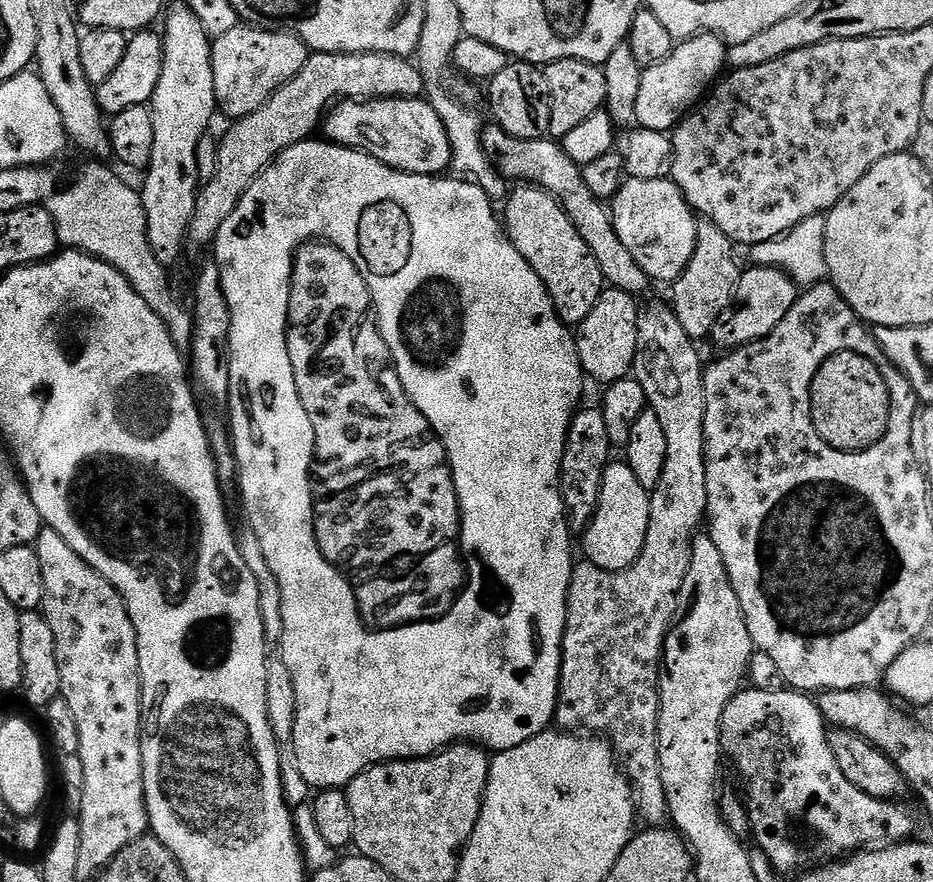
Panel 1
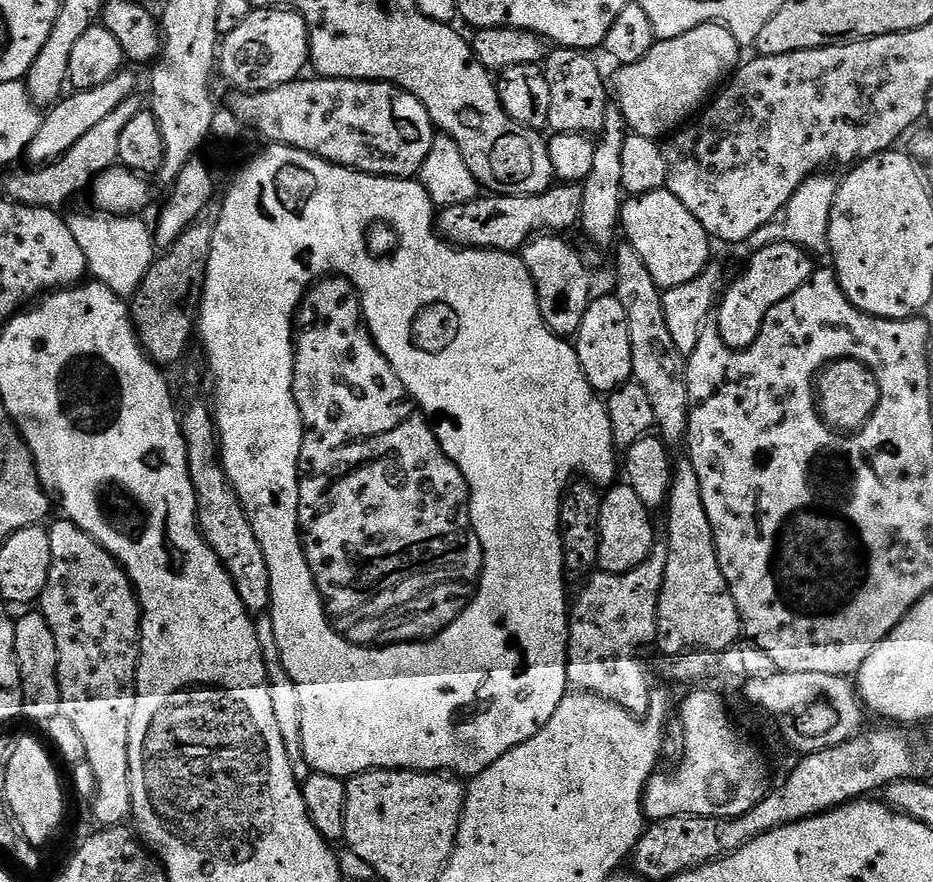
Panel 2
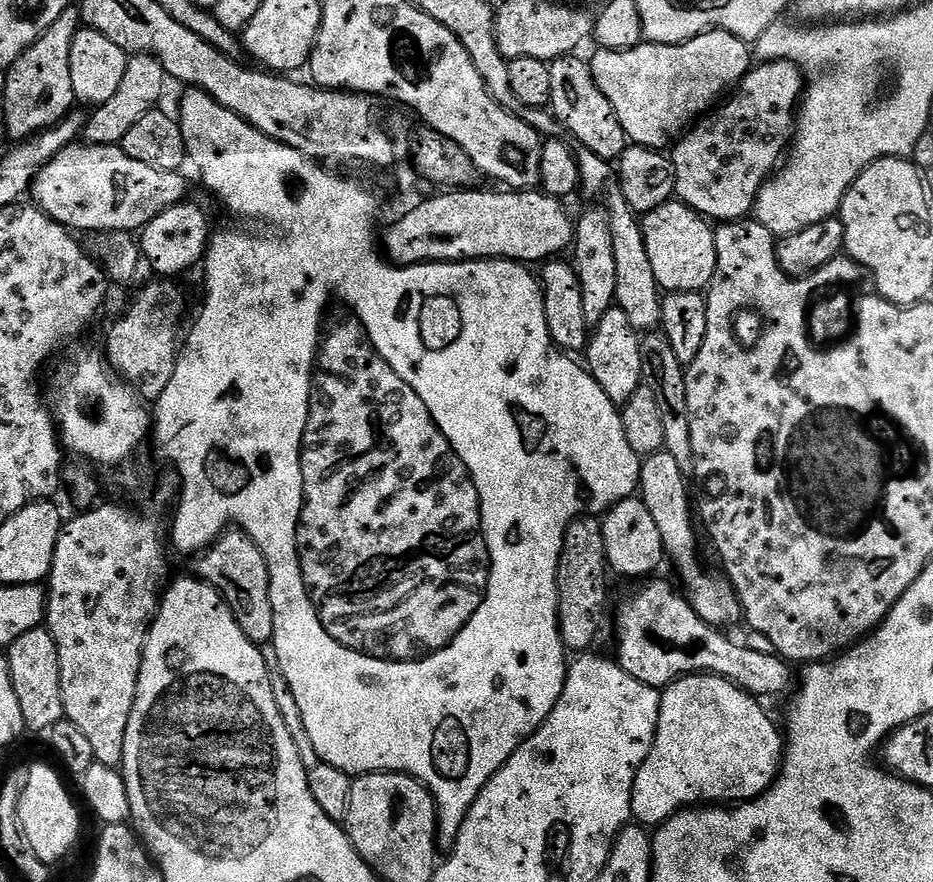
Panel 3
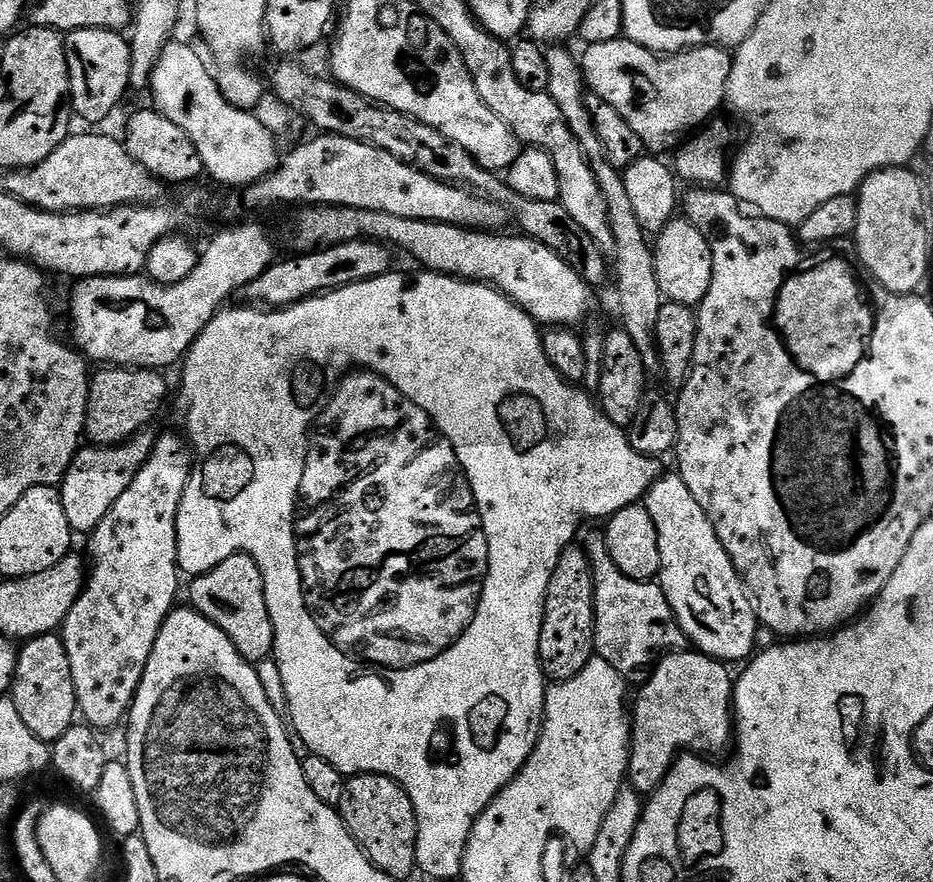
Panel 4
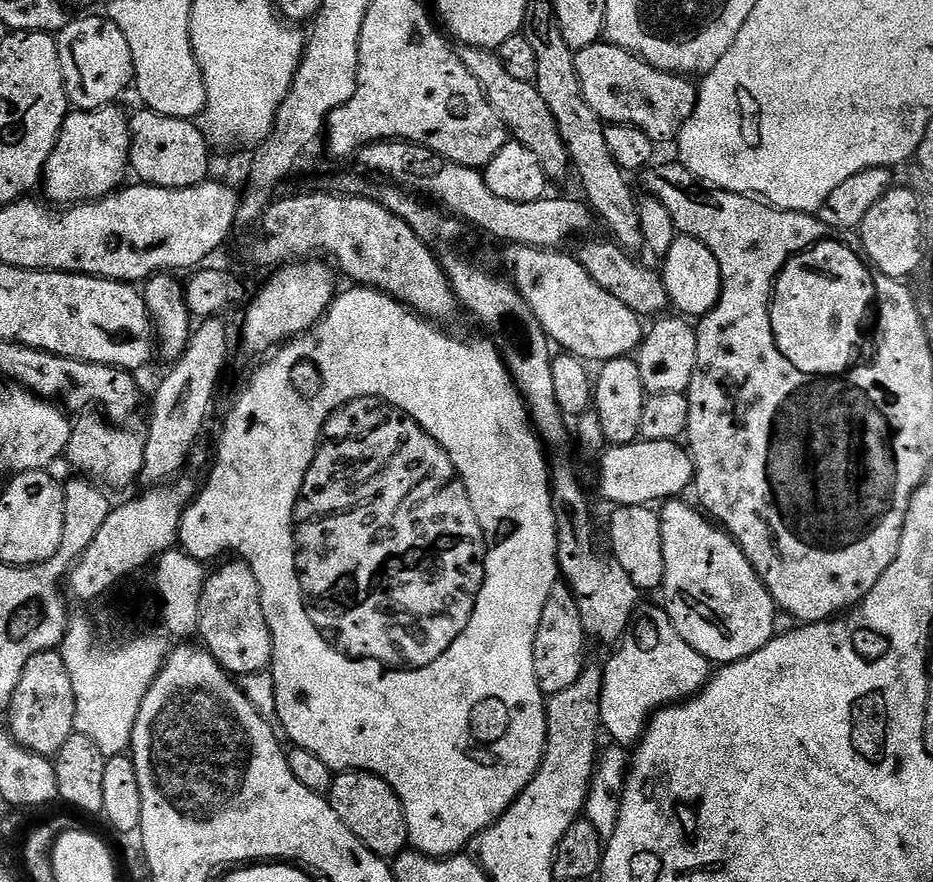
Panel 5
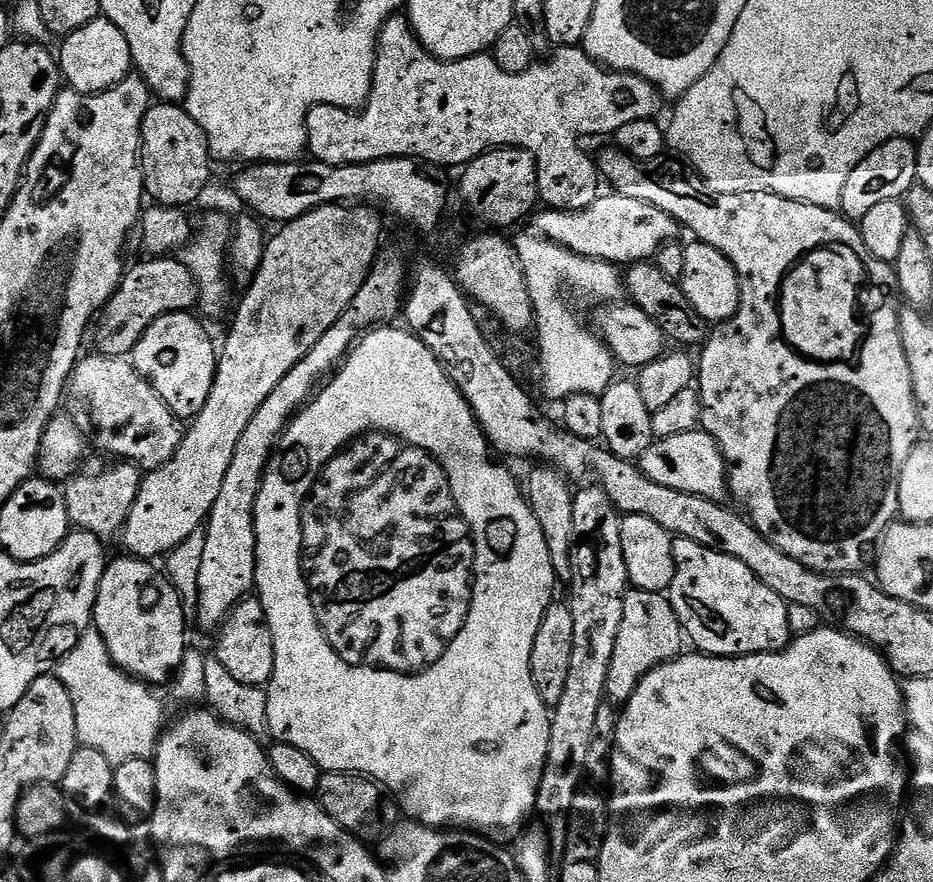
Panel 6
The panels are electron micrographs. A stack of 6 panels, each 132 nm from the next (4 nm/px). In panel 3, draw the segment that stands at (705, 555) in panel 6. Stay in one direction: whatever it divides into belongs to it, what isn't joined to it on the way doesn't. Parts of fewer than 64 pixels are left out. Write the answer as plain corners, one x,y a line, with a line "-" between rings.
656,452
652,456
643,457
638,496
643,500
646,510
650,510
650,515
658,526
658,534
662,534
665,557
669,561
673,560
677,570
680,571
680,580
684,583
683,591
686,593
688,603
707,624
724,630
727,629
727,624
741,619
740,599
723,575
715,576
714,573
707,572
696,557
696,536
692,533
694,514
690,509
690,490
689,487
688,490
686,488
684,476
685,471
678,466
678,462
674,462
669,452

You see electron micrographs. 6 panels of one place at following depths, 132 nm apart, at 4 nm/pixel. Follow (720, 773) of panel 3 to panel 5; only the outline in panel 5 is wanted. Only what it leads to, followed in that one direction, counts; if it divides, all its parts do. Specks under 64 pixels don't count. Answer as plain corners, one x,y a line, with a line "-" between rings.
647,604
636,609
622,643
613,651
617,652
602,668
600,728
608,731
611,743
629,750
640,743
649,720
660,709
697,696
714,675
713,661
684,641
663,607

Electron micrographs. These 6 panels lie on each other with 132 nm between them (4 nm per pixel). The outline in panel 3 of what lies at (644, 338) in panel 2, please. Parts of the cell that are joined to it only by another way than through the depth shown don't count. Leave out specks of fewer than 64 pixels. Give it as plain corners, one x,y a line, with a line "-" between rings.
582,147
575,149
577,166
580,169
579,191
588,196
604,196
612,188
612,193
602,203
604,212
608,215
610,234
613,235
613,252
617,288
615,307
621,308
630,318
630,326
637,330
652,330
660,322
660,302
662,289
656,285
654,270
650,267
650,258
644,246
644,230
638,223
637,213
626,202
626,198
614,188
614,168
611,163
591,150

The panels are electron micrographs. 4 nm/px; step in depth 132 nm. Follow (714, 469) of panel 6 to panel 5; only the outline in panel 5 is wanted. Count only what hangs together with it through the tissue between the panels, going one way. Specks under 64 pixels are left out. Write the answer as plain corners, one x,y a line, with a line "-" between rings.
640,440
635,444
612,446
599,457
600,492
616,506
645,506
667,501
669,498
680,498
684,491
694,484
696,467
687,447
677,441
650,442

